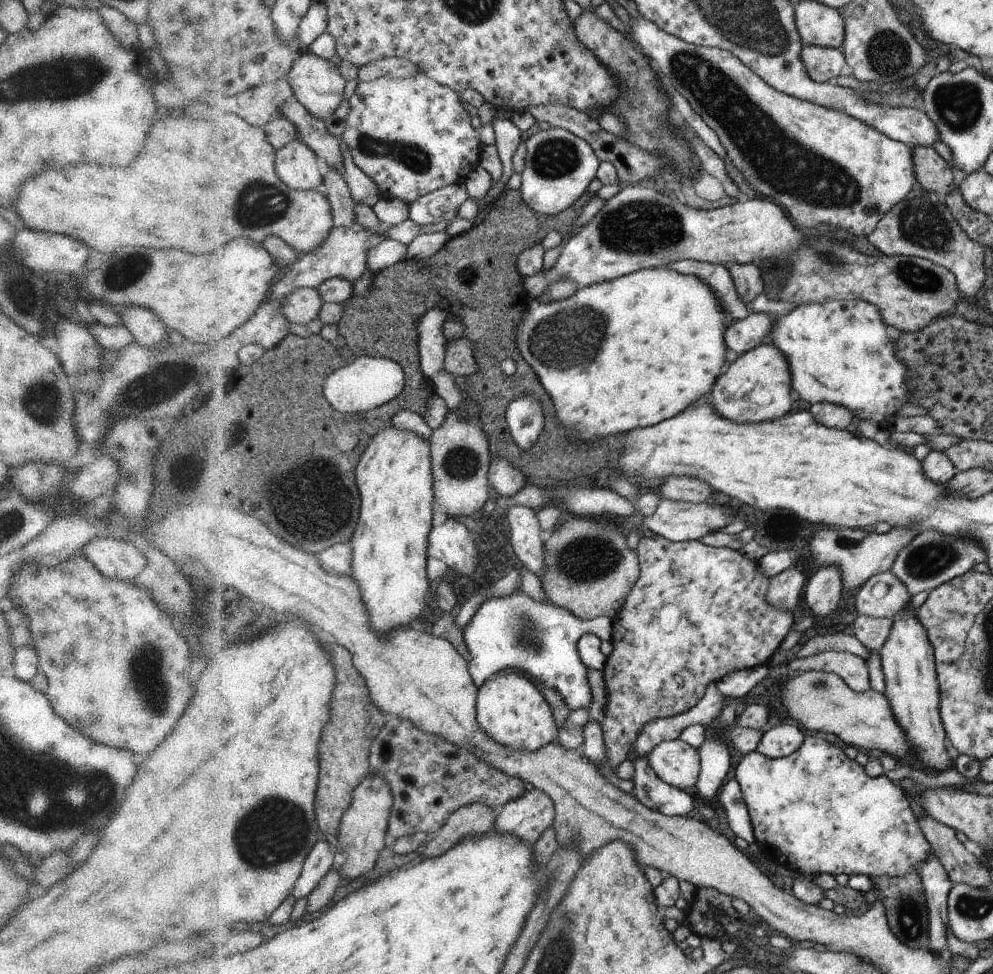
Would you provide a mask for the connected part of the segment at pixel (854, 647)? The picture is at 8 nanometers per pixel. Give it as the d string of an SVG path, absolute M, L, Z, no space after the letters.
M831 633L826 635L818 635L810 639L802 646L799 656L810 657L825 651L848 652L862 658L862 661L868 661L871 652L868 651L854 636L848 634Z

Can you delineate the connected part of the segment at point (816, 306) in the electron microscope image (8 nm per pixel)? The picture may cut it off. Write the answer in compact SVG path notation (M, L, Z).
M840 300L829 302L797 303L796 308L784 316L776 316L766 343L771 342L790 366L793 375L793 390L799 400L814 405L827 401L847 407L860 419L873 420L879 426L893 426L894 412L909 400L906 366L897 360L894 334L882 320L879 311L866 300Z

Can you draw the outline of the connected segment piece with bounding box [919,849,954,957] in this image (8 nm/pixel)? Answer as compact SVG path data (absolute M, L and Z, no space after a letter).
M933 852L926 856L919 866L919 877L926 898L929 911L929 941L928 947L933 953L940 953L943 957L946 951L948 927L947 897L954 883L950 880L944 866Z

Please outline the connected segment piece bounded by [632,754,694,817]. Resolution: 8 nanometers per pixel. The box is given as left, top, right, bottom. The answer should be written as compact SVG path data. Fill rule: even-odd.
M645 754L632 762L635 767L633 796L644 807L660 812L668 817L684 815L694 807L688 791L682 791L659 780L647 766Z

